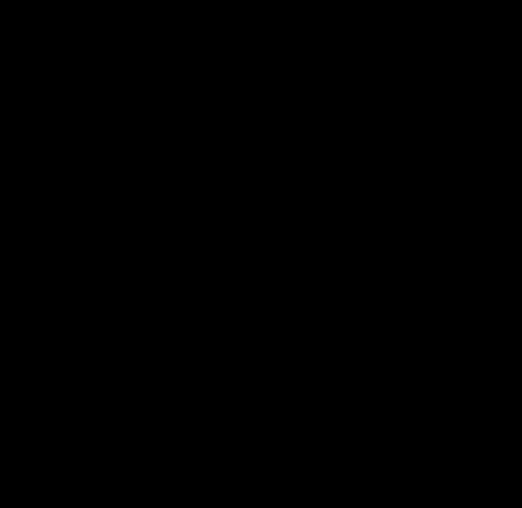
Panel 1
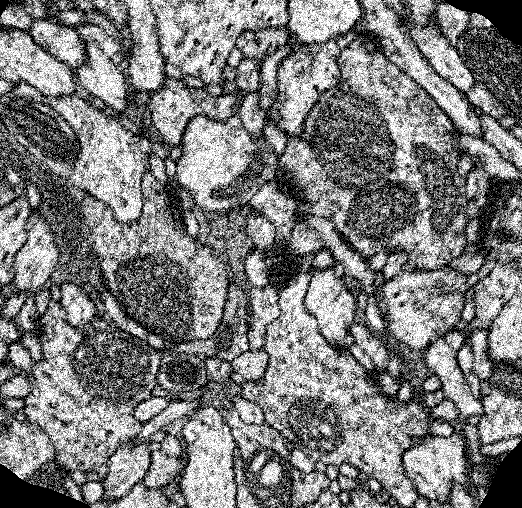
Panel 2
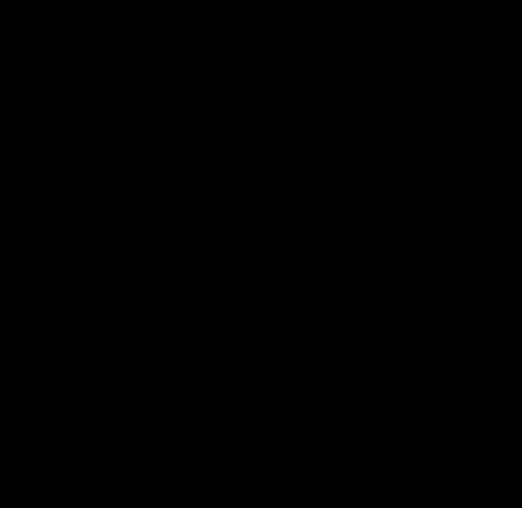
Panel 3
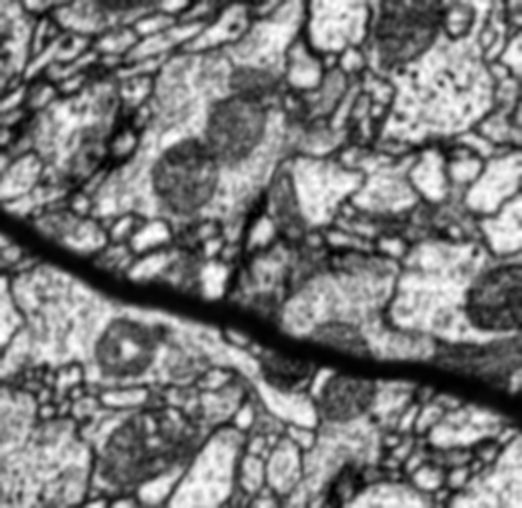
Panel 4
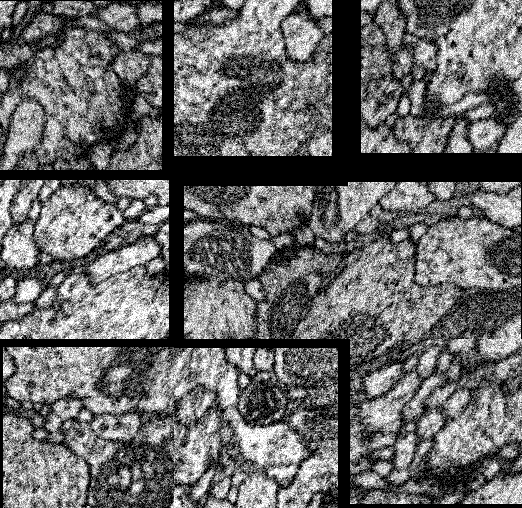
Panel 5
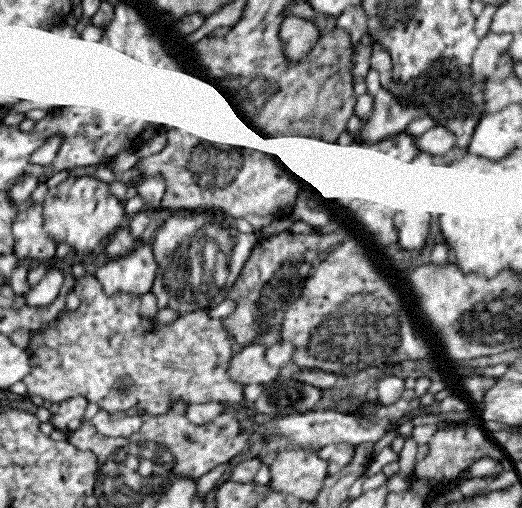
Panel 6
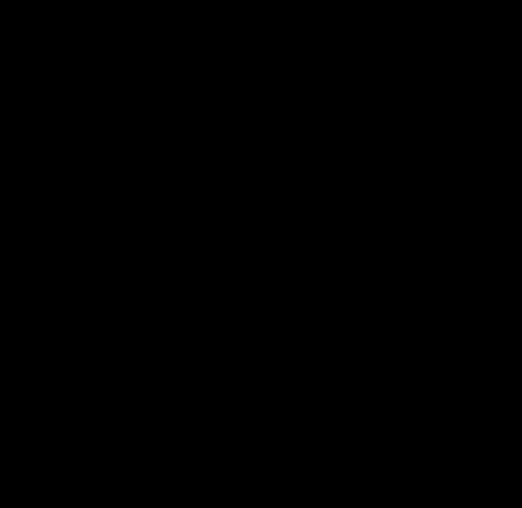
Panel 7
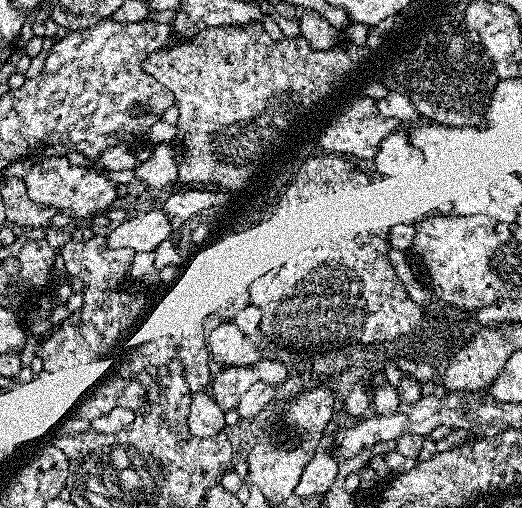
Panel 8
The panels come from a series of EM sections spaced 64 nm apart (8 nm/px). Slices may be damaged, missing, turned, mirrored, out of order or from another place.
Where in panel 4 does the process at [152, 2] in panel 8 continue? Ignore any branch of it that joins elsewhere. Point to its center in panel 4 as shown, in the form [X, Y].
[115, 44]

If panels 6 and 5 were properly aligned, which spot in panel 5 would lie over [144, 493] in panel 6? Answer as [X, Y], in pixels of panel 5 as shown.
[143, 505]

